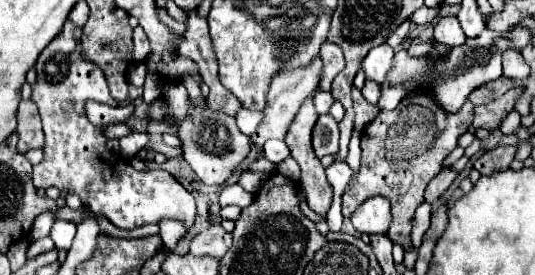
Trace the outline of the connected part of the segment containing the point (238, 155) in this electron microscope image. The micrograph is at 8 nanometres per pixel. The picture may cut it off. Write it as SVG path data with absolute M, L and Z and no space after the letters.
M161 97L155 101L159 101L159 109L161 109L161 121L159 123L175 127L175 133L181 139L181 149L183 149L185 161L191 165L191 169L197 173L197 177L205 185L225 183L235 173L235 169L245 161L245 157L249 155L251 139L239 131L235 117L227 115L225 111L209 109L207 99L203 99L201 105L197 105L195 101L189 99L189 111L183 119L173 117L169 97Z

